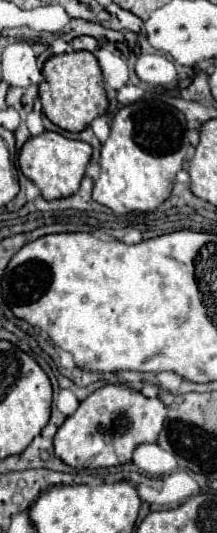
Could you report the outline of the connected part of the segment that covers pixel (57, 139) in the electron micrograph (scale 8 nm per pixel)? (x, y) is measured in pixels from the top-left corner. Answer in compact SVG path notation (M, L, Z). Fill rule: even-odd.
M43 132L29 138L19 154L21 172L41 190L45 200L59 200L75 194L91 160L91 146L81 140L69 140L57 132Z

